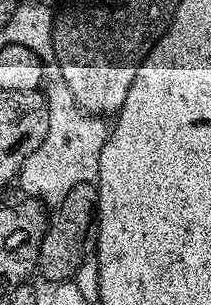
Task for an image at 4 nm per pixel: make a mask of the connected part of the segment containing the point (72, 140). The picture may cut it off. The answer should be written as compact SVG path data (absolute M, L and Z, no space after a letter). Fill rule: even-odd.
M57 71L43 74L41 91L46 96L44 141L29 155L19 171L18 185L29 198L55 207L76 187L94 183L98 178L100 154L109 135L107 124L99 116L80 110L68 88L68 81Z

